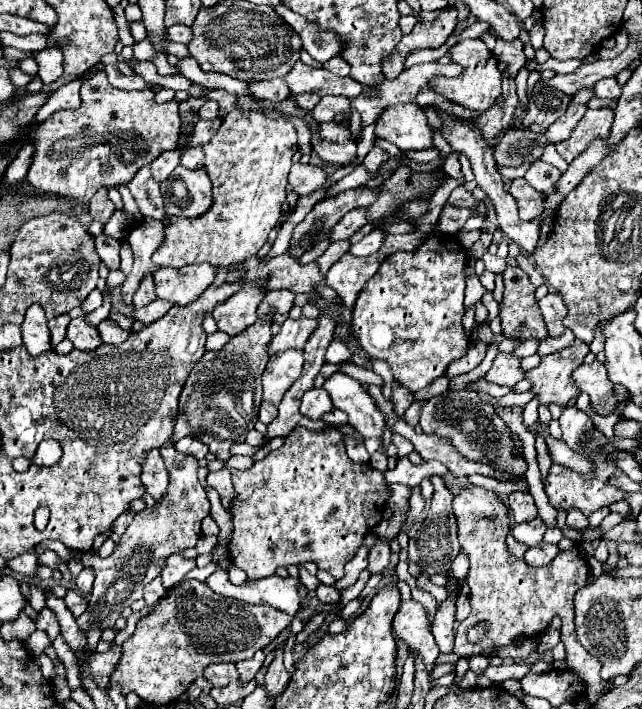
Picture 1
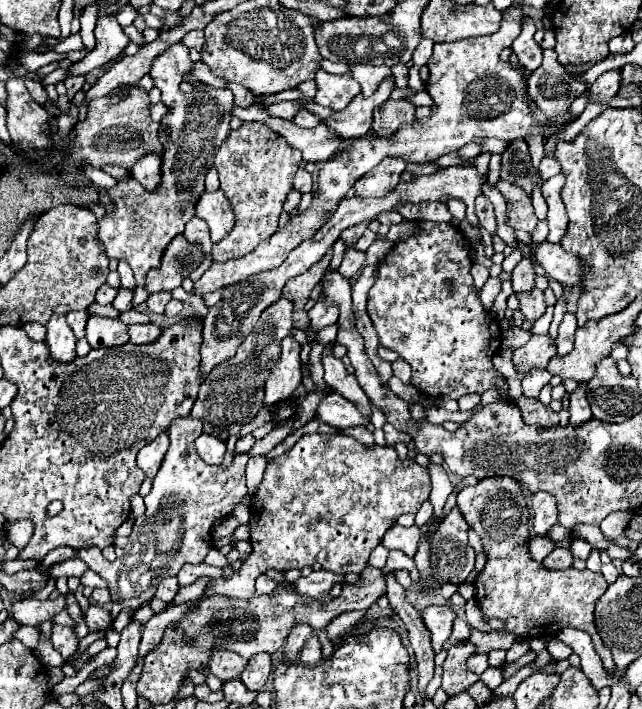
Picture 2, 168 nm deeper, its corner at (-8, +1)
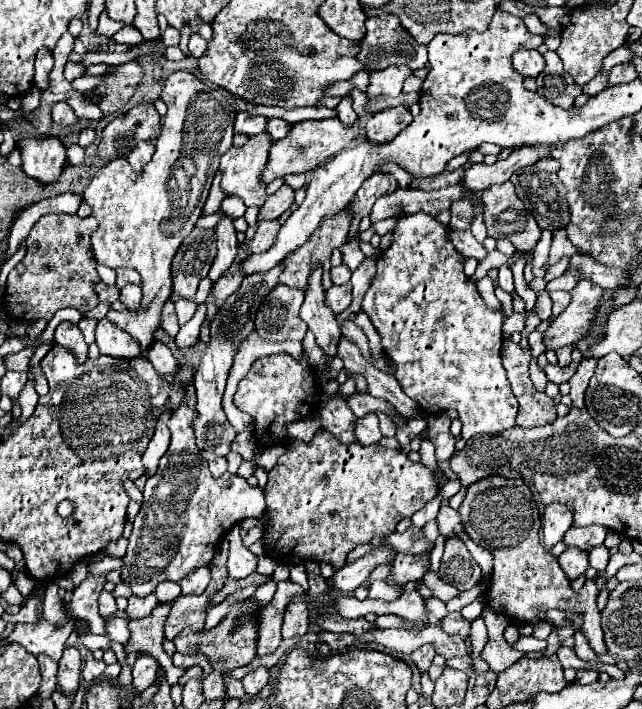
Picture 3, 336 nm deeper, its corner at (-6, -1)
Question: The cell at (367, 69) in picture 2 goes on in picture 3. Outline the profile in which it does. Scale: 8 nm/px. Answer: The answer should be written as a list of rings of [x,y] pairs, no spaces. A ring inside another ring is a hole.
[[[388,66],[386,70],[376,70],[370,74],[370,88],[368,96],[398,96],[402,92],[404,80],[412,76],[408,66]]]

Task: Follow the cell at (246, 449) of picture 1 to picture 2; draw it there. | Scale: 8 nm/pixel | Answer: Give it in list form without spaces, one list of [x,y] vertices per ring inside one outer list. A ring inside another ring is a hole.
[[[178,418],[170,424],[170,448],[152,482],[150,494],[144,498],[146,512],[134,520],[134,528],[128,536],[122,558],[106,562],[100,548],[82,548],[78,552],[88,568],[106,580],[112,596],[130,596],[128,600],[120,600],[122,608],[138,608],[140,604],[148,602],[154,596],[160,580],[176,576],[186,562],[204,562],[212,546],[212,524],[226,518],[242,496],[248,494],[244,478],[244,468],[250,458],[248,452],[234,456],[231,466],[224,470],[222,466],[208,466],[194,448],[194,440],[200,434],[202,422],[196,418]]]

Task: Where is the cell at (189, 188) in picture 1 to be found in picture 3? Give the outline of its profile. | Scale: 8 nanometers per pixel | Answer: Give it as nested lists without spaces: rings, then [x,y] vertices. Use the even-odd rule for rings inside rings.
[[[226,216],[218,226],[216,226],[216,242],[218,242],[218,254],[216,260],[210,268],[208,278],[212,282],[218,282],[218,278],[232,266],[236,252],[238,252],[238,240],[236,240],[236,230],[232,224],[232,218]]]

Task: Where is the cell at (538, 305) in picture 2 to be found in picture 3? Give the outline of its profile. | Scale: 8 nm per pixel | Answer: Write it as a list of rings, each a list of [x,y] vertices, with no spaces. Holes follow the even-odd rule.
[[[546,290],[538,292],[536,314],[540,316],[540,320],[550,320],[550,316],[552,316],[552,300],[550,300],[550,296],[548,296],[548,292],[546,292]]]

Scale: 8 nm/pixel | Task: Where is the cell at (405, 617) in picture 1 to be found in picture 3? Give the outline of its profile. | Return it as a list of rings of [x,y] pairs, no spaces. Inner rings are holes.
[[[452,612],[442,620],[442,628],[448,634],[458,634],[462,640],[470,638],[470,622],[462,618],[460,612]]]

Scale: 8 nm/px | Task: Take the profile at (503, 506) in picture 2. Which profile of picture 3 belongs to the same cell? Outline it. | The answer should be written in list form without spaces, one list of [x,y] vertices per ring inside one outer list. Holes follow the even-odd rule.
[[[490,476],[474,482],[464,502],[458,508],[464,532],[482,548],[494,556],[494,572],[486,590],[486,604],[496,612],[510,616],[514,622],[538,622],[538,614],[552,608],[574,610],[584,614],[582,632],[586,634],[596,654],[606,654],[604,634],[600,628],[600,612],[596,608],[598,588],[594,580],[588,580],[580,592],[570,588],[570,580],[562,572],[558,558],[550,554],[540,542],[540,510],[526,482],[518,478]]]

